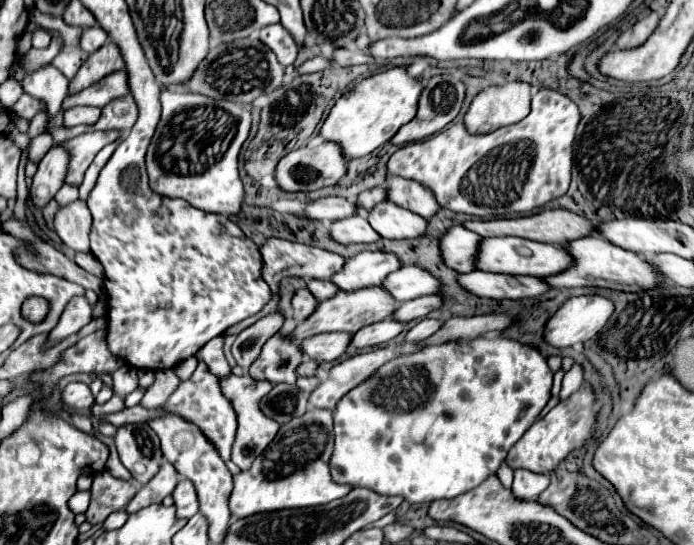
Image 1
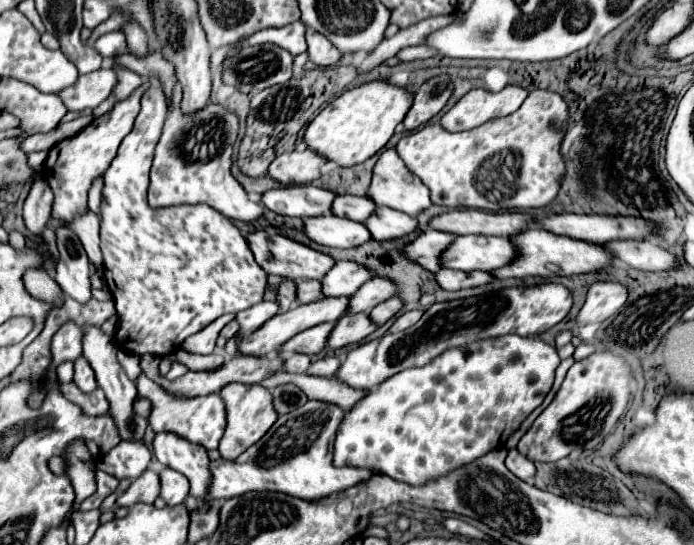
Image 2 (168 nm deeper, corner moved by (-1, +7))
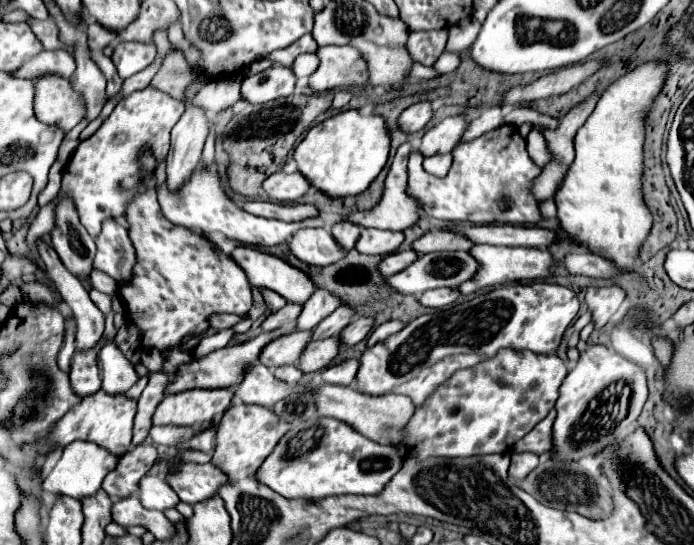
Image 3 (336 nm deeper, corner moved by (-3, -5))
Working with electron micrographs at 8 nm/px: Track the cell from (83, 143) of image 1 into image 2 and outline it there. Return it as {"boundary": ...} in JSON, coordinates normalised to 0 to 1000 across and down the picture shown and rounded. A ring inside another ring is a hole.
{"boundary":[[[205,150],[182,183],[173,183],[164,191],[159,206],[153,206],[144,217],[135,217],[121,239],[115,239],[110,250],[101,250],[89,261],[84,261],[63,297],[63,330],[72,341],[78,356],[75,374],[75,400],[81,404],[107,404],[115,393],[127,389],[127,352],[138,327],[150,323],[159,297],[167,290],[170,268],[176,253],[190,239],[193,220],[202,206],[202,180],[216,161],[216,150]]]}

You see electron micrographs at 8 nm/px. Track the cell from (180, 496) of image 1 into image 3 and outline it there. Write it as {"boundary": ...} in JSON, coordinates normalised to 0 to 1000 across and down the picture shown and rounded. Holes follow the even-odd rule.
{"boundary":[[[207,873],[202,881],[202,917],[210,932],[222,936],[242,936],[259,925],[259,914],[248,899],[248,892],[228,873]]]}

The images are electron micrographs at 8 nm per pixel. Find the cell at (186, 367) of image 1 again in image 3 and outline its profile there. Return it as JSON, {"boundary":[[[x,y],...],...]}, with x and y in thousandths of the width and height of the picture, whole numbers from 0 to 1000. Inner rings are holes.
{"boundary":[[[277,712],[271,719],[256,719],[254,727],[236,727],[228,741],[219,774],[222,778],[254,778],[280,782],[300,778],[311,763],[323,760],[334,741],[337,719],[331,712]]]}

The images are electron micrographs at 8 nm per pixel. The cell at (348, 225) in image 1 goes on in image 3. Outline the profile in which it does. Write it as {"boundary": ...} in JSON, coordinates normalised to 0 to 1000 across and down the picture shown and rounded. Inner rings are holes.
{"boundary":[[[435,418],[418,437],[415,451],[427,473],[455,488],[473,488],[499,470],[490,448],[484,448],[478,429],[467,418]]]}

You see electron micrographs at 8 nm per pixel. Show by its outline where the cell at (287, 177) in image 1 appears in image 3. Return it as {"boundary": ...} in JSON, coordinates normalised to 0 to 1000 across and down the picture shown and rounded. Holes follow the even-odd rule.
{"boundary":[[[395,316],[380,330],[378,341],[386,363],[395,371],[427,371],[447,349],[441,323],[432,323],[432,316]]]}

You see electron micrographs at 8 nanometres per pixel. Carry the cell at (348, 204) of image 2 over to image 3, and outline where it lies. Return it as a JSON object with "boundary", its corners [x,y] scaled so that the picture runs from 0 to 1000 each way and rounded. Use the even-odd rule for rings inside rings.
{"boundary":[[[487,404],[476,426],[484,437],[484,444],[496,455],[496,459],[507,459],[513,451],[513,440],[519,437],[519,422],[513,418],[513,411],[501,411],[501,404]]]}

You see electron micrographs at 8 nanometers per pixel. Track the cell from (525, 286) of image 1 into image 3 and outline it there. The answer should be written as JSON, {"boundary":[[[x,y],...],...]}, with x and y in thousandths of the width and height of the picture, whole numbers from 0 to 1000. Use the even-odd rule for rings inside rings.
{"boundary":[[[631,528],[631,532],[617,532],[611,536],[602,550],[611,561],[622,561],[622,565],[637,565],[646,561],[651,554],[657,554],[663,547],[663,532],[660,528]]]}

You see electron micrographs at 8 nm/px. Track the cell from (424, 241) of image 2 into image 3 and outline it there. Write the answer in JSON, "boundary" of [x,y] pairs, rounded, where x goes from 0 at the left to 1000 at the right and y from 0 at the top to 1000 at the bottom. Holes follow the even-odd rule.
{"boundary":[[[594,455],[576,459],[576,462],[556,470],[545,492],[548,492],[550,506],[568,506],[571,499],[579,499],[579,492],[588,492],[588,484],[594,484],[594,477],[599,477],[599,470],[602,470],[602,462],[594,462]]]}

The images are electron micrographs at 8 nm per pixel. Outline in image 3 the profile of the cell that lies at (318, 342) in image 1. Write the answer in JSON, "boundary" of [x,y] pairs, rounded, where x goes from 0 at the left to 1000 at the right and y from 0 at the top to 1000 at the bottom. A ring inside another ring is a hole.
{"boundary":[[[450,606],[403,617],[378,642],[375,664],[386,675],[401,675],[401,672],[412,672],[412,668],[429,672],[432,646],[438,646],[438,635],[444,635],[447,628],[450,628]]]}

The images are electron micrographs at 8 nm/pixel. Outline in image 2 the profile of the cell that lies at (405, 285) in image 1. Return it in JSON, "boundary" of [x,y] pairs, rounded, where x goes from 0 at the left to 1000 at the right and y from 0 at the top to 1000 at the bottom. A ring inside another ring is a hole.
{"boundary":[[[530,514],[516,528],[510,543],[501,547],[499,576],[530,572],[533,565],[559,550],[562,543],[568,543],[568,521],[562,521],[562,514]]]}

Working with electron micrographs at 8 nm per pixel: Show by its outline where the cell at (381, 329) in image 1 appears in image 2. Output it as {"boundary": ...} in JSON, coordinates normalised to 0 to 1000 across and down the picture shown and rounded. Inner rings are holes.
{"boundary":[[[527,572],[510,576],[510,580],[493,580],[481,594],[481,602],[473,617],[473,639],[484,642],[484,639],[493,639],[493,635],[519,628],[539,606],[542,606],[542,594],[536,594],[536,587],[530,583]]]}

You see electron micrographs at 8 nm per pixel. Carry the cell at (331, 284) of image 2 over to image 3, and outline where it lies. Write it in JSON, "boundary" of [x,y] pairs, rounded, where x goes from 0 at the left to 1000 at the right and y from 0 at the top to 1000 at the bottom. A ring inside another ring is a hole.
{"boundary":[[[452,536],[444,554],[438,554],[438,569],[427,587],[427,598],[432,606],[450,606],[458,587],[467,587],[490,561],[490,550],[478,543],[476,536]]]}

